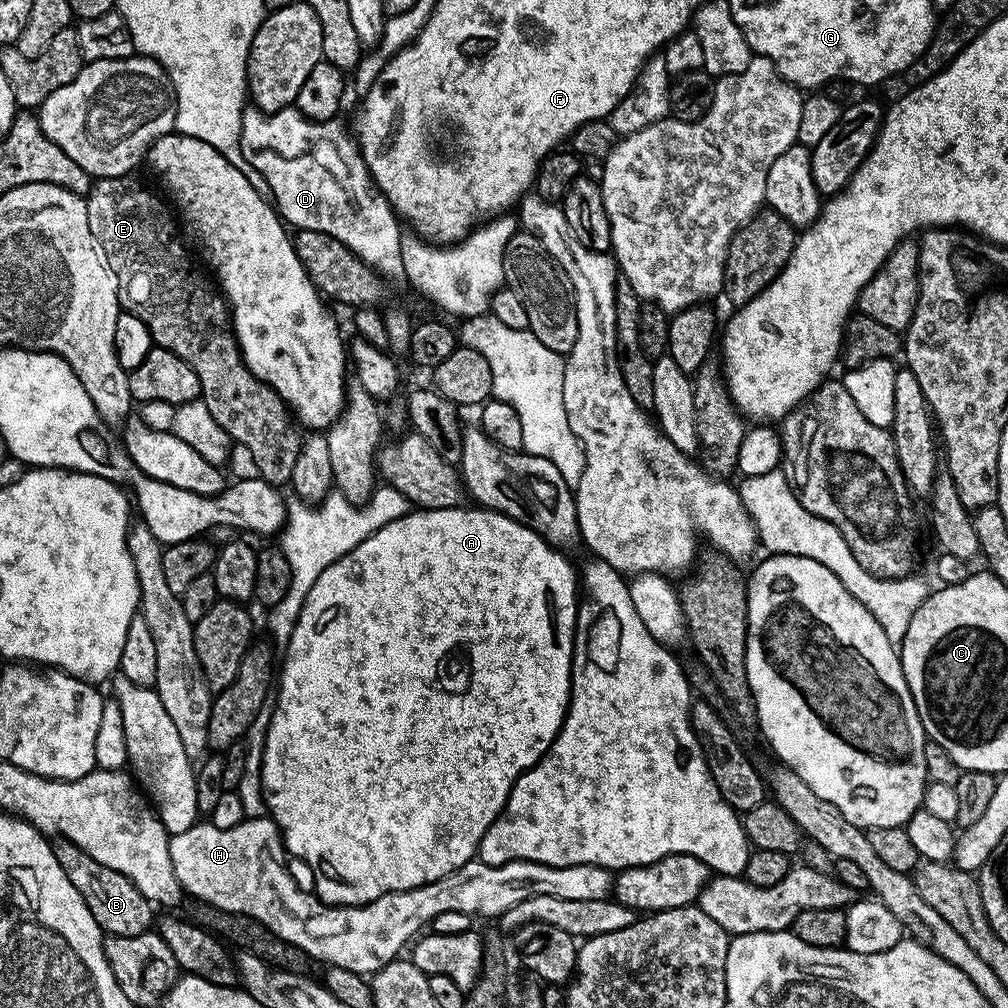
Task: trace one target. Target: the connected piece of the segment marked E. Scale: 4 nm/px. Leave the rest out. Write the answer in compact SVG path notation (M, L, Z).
M129 174L97 179L86 197L90 230L98 238L102 250L106 250L106 258L116 275L116 292L120 295L121 309L133 312L135 316L142 318L142 322L146 322L155 347L178 354L178 358L182 358L182 362L186 362L186 366L190 366L190 370L198 374L200 394L206 410L217 417L228 412L228 435L252 455L255 475L268 484L287 485L294 474L294 462L298 462L301 433L296 433L297 425L284 399L246 366L236 341L236 333L232 330L232 313L228 302L219 287L209 277L208 281L188 261L188 252L184 249L183 242L175 236L176 224L172 221L173 213L169 205L164 205L146 185L139 184L134 177L135 175Z

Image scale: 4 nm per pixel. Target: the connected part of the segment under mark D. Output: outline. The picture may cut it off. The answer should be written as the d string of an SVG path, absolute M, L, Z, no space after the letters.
M248 106L242 114L240 149L246 162L250 162L250 166L254 166L258 174L262 174L262 178L266 178L279 215L293 229L305 228L330 234L330 238L338 238L342 246L362 258L362 262L366 262L366 266L373 268L385 281L399 281L405 274L400 241L401 221L394 209L388 205L387 198L373 184L364 156L360 153L360 145L356 143L353 133L349 129L347 132L340 123L339 119L308 120L292 106L270 114L261 112L255 106Z

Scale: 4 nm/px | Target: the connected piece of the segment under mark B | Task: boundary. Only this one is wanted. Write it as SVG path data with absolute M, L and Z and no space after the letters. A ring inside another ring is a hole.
M57 839L52 849L58 858L58 866L62 866L74 890L82 894L82 902L86 902L90 914L94 914L94 922L98 922L108 936L137 936L153 927L154 905L145 898L142 890L138 890L138 886L134 886L134 882L130 882L130 878L118 874L118 870L110 870L110 866L102 866L102 862L94 862L86 850L74 846L69 840Z

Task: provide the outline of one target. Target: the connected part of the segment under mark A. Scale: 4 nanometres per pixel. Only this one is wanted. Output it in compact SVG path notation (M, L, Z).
M461 506L459 508L443 508L442 510L410 510L402 518L382 526L382 530L366 538L354 550L347 552L338 562L326 566L322 574L318 574L318 582L310 586L310 594L306 594L306 602L300 611L298 622L290 634L284 652L284 665L278 668L278 687L274 692L274 707L270 726L264 743L264 757L262 758L262 790L264 801L270 809L270 818L280 827L280 836L284 839L284 850L289 857L297 856L302 863L308 864L312 876L316 879L315 895L325 904L369 904L374 898L382 898L391 892L414 890L423 884L434 882L473 859L480 851L480 843L486 830L504 810L504 803L517 778L527 768L533 768L552 747L554 738L564 724L564 714L568 706L568 698L572 691L572 643L576 641L576 610L578 607L578 572L572 569L561 549L543 540L537 532L530 530L525 524L511 520L500 512L485 510L479 506Z

